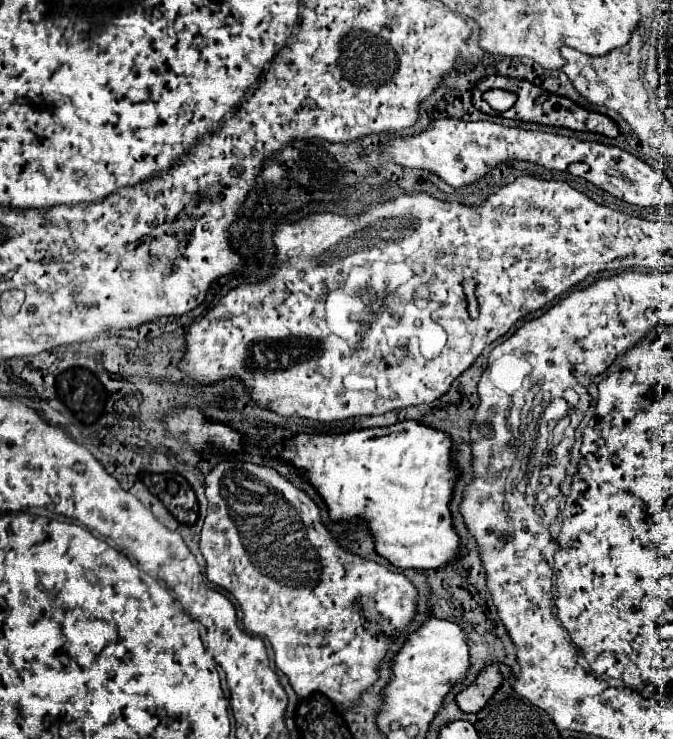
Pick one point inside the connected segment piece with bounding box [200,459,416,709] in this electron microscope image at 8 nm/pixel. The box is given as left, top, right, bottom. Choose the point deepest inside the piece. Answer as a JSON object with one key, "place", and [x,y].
{"place":[329,615]}

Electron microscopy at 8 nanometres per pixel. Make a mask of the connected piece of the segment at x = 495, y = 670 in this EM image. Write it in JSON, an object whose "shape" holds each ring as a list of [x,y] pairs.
{"shape":[[[492,663],[488,665],[488,669],[482,669],[482,673],[476,677],[474,683],[470,683],[464,691],[460,691],[456,695],[456,705],[466,711],[466,713],[476,713],[480,711],[488,699],[492,697],[492,693],[500,687],[502,679],[508,675],[510,671],[504,669],[498,665],[498,663]]]}

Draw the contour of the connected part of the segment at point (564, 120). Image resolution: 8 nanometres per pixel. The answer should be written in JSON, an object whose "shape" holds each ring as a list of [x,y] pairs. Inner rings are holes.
{"shape":[[[490,75],[490,77],[482,77],[478,81],[478,85],[474,87],[474,93],[472,93],[472,105],[482,111],[482,113],[488,113],[488,115],[500,115],[500,117],[508,117],[508,119],[520,119],[520,121],[532,121],[532,123],[540,123],[540,125],[554,125],[554,127],[566,127],[566,129],[574,129],[574,131],[592,131],[592,133],[600,133],[600,135],[606,135],[606,137],[618,137],[618,127],[616,123],[602,115],[602,113],[596,113],[596,111],[588,111],[580,105],[576,105],[574,101],[566,99],[566,97],[560,97],[560,95],[552,95],[524,79],[512,79],[512,77],[502,77],[502,75]],[[488,89],[504,89],[504,91],[512,91],[518,95],[518,101],[514,107],[510,107],[508,111],[500,113],[500,111],[494,111],[484,99],[482,99],[482,93],[488,91]]]}

